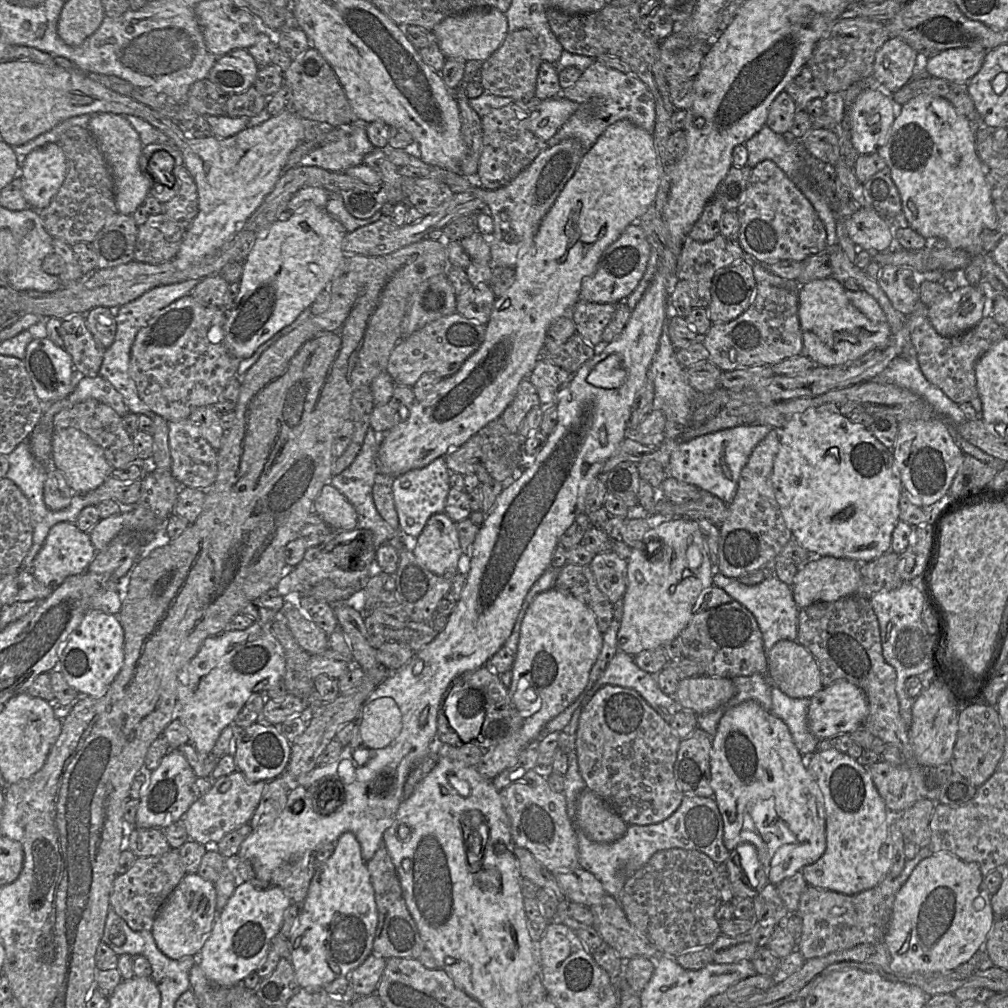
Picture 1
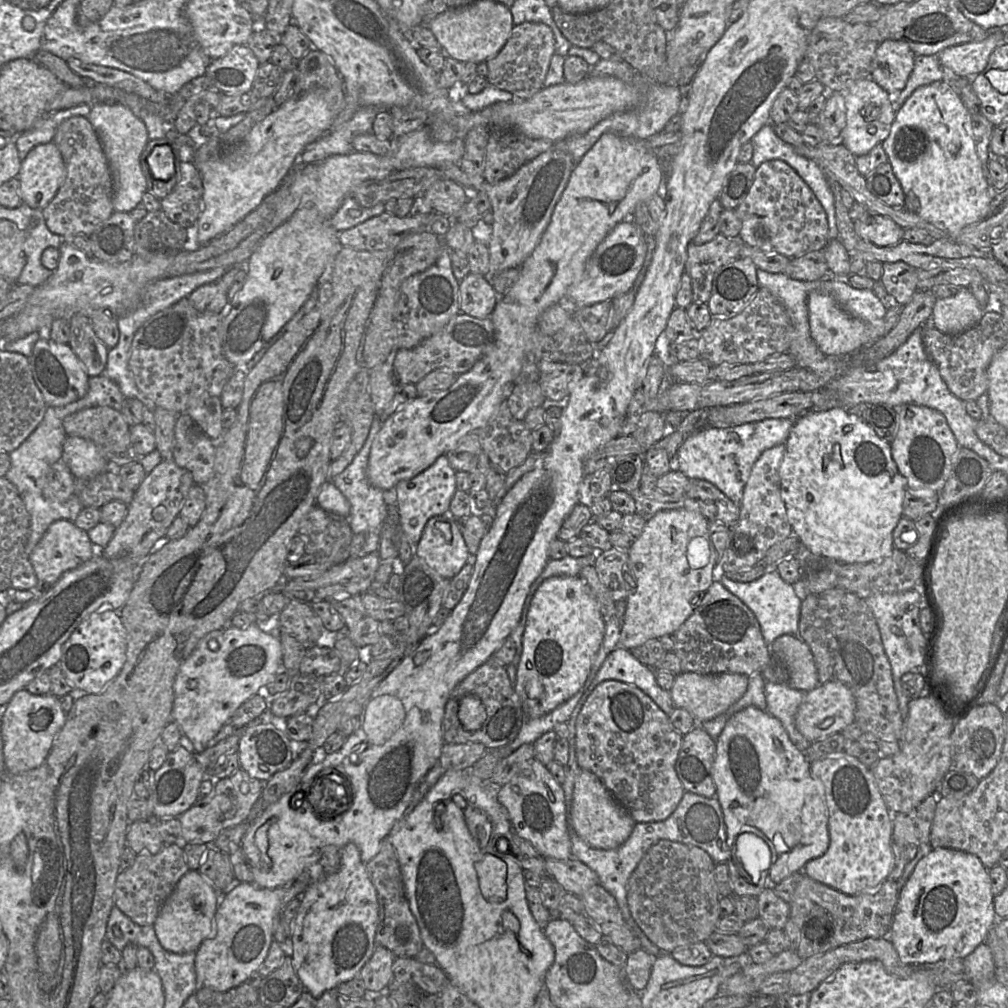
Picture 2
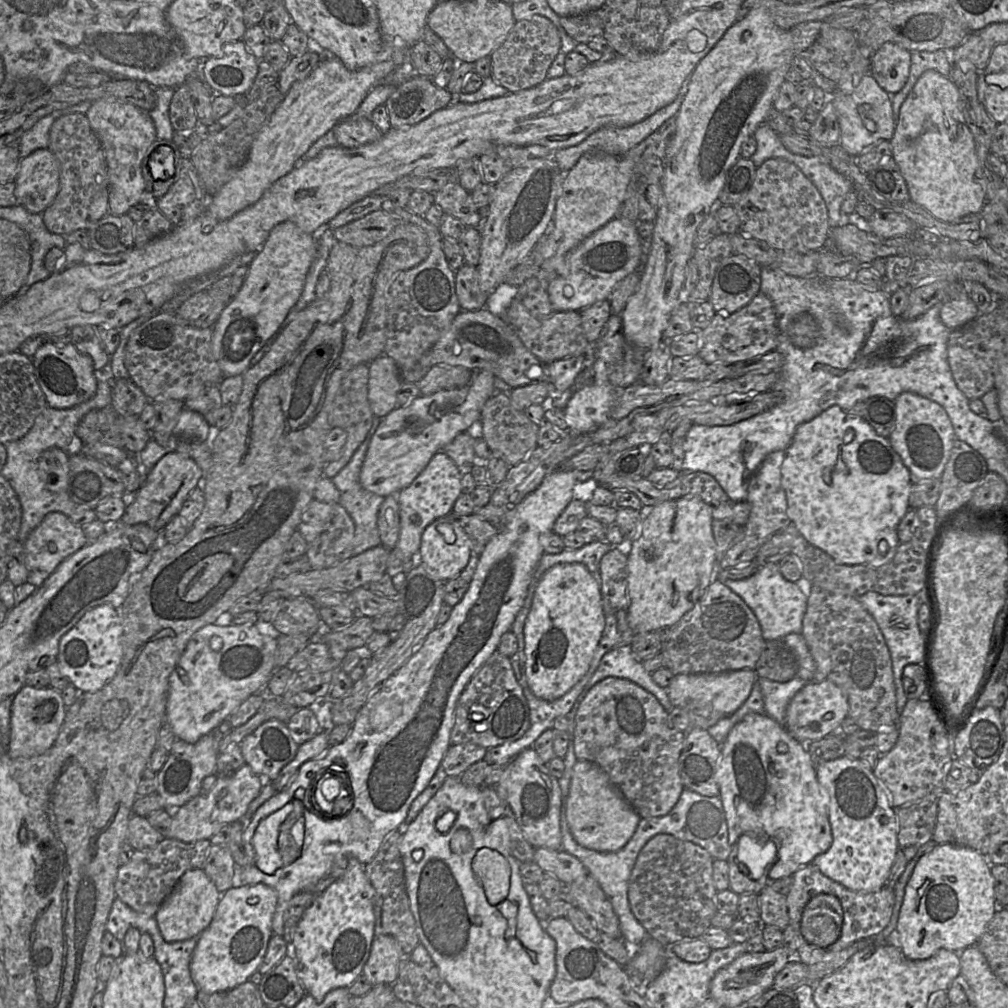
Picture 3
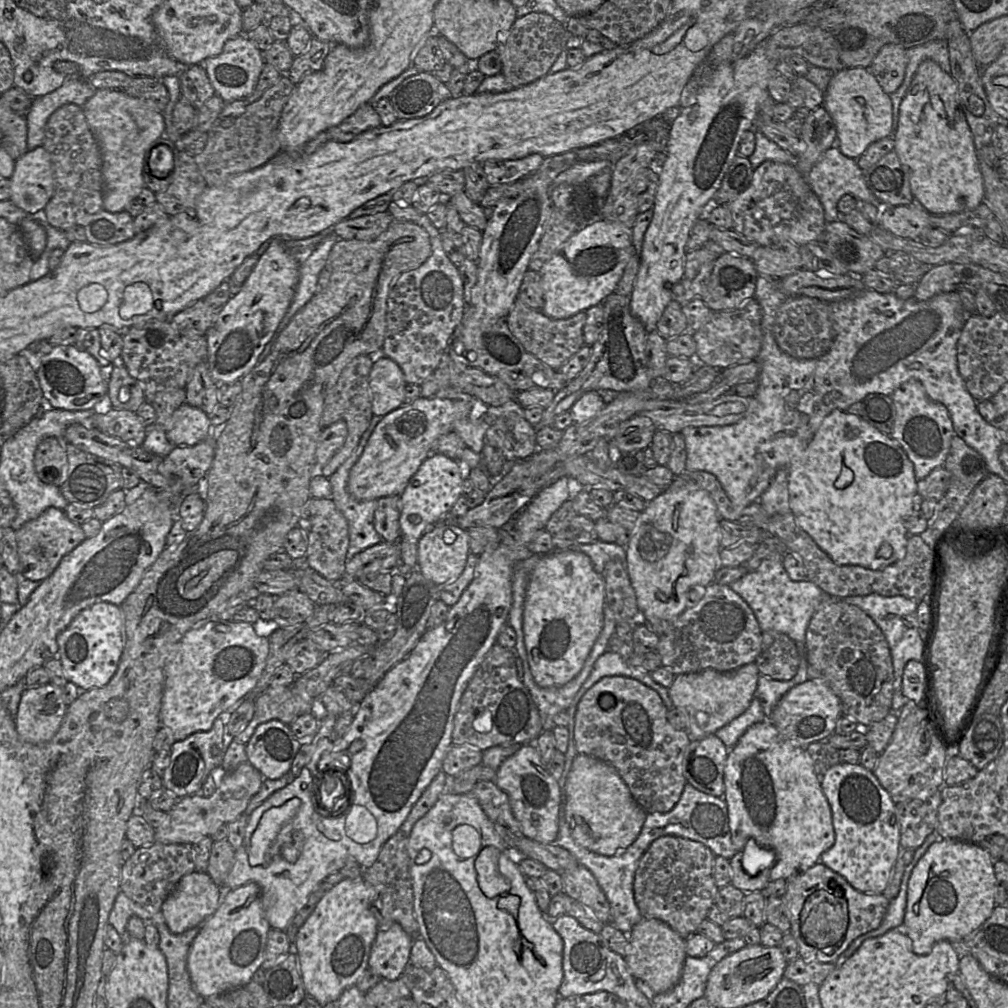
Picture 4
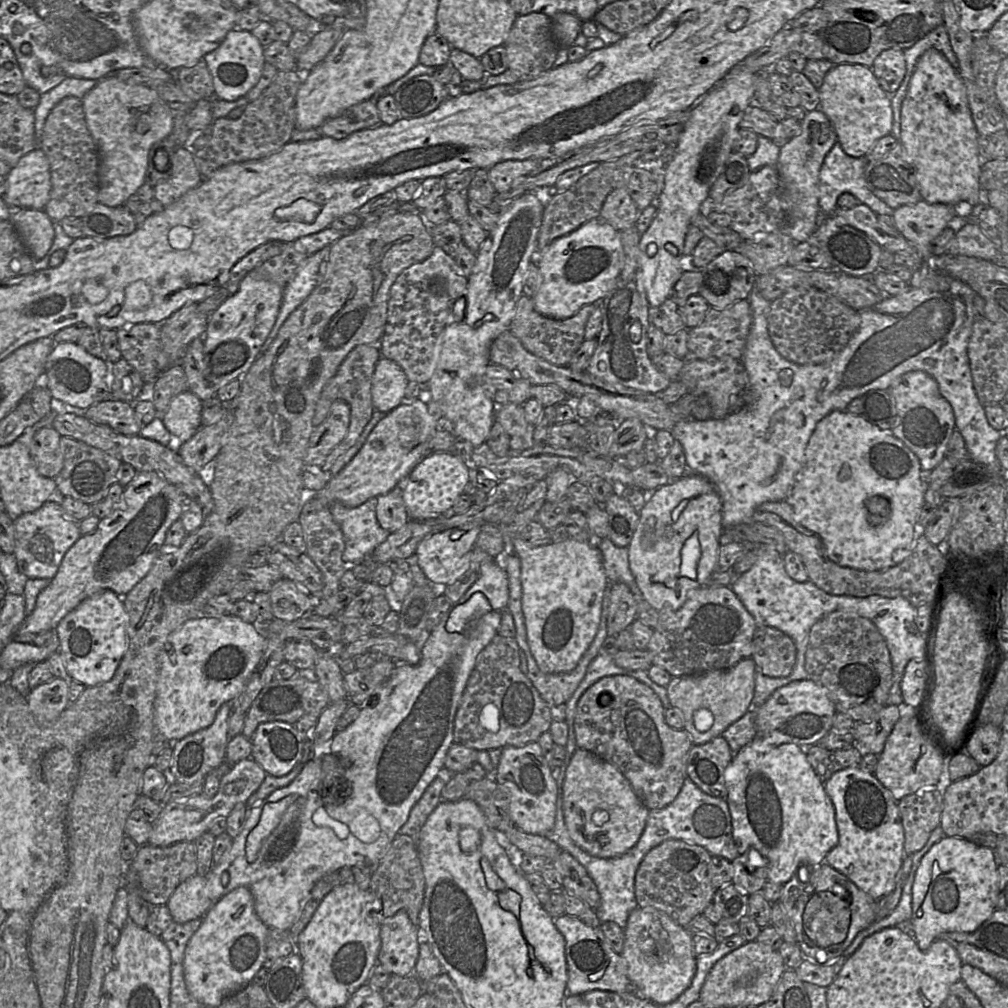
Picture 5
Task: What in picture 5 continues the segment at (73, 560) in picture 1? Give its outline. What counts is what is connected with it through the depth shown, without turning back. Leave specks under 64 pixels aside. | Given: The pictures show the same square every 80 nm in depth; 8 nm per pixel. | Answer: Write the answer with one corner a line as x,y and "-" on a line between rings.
45,502
34,512
24,513
13,521
14,555
22,574
28,578
52,579
65,553
82,536
79,524
69,518
63,507
56,502

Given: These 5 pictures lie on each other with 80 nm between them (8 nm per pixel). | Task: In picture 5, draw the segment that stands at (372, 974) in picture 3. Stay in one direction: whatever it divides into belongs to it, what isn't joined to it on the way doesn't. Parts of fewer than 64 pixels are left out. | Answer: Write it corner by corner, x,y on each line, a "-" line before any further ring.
404,910
382,922
380,939
378,964
381,964
391,976
404,977
412,974
422,939
418,926
410,921

